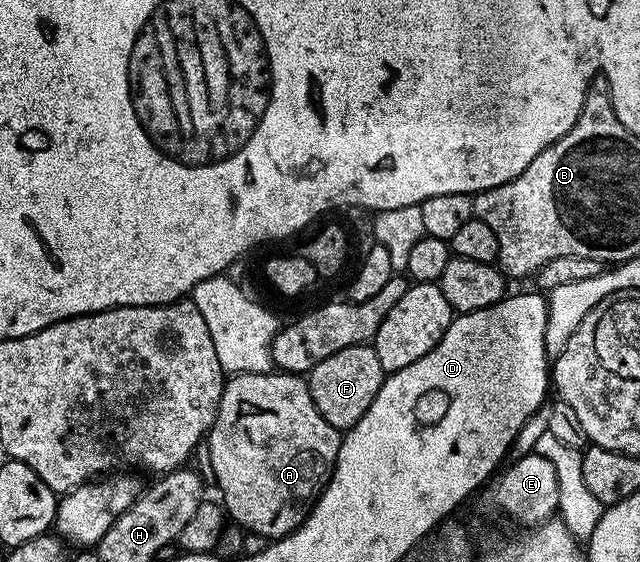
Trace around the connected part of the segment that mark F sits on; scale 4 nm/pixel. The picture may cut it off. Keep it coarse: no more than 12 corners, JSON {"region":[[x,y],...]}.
{"region":[[375,345],[342,348],[308,371],[314,408],[346,432],[386,372]]}

